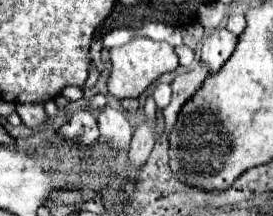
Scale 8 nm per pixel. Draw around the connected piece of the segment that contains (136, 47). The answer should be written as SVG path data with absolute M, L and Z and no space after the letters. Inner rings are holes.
M134 37L124 47L110 49L110 77L108 77L108 91L116 99L138 97L152 81L156 81L162 73L174 71L178 67L178 55L168 43L152 41L150 37Z

